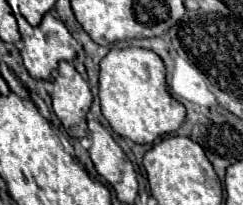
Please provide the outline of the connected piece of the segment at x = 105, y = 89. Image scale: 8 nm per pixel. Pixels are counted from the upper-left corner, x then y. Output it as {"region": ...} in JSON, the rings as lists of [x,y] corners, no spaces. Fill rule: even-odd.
{"region":[[[145,48],[109,50],[109,54],[99,64],[99,98],[101,98],[101,114],[107,118],[113,132],[117,132],[127,140],[133,140],[135,144],[151,144],[157,140],[157,136],[179,130],[185,120],[185,106],[173,100],[171,94],[167,92],[163,60],[155,52]]]}

